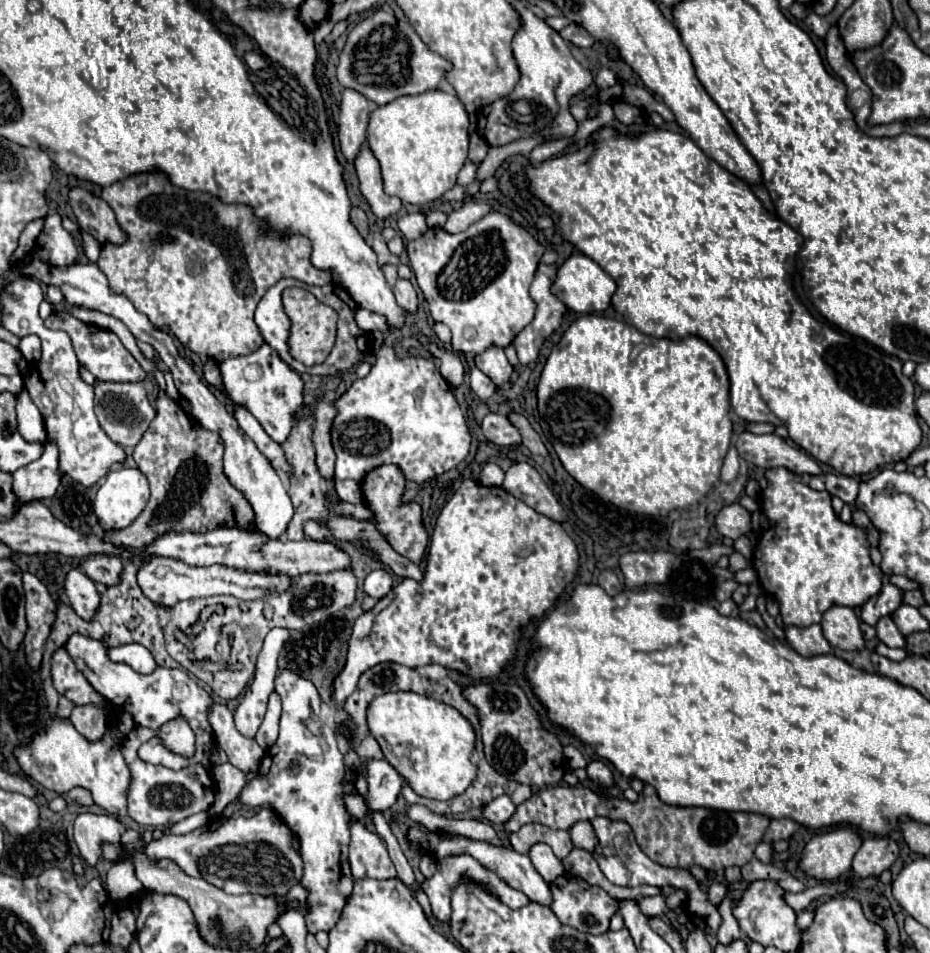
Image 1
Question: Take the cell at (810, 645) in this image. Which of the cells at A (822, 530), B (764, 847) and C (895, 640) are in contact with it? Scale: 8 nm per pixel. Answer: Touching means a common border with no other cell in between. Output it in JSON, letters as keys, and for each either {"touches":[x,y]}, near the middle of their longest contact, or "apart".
{"A":{"touches":[802,626]},"B":"apart","C":"apart"}

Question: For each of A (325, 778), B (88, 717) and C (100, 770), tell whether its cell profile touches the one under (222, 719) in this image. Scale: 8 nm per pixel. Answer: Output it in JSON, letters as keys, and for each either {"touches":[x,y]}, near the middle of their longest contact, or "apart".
{"A":{"touches":[259,766]},"B":"apart","C":"apart"}

